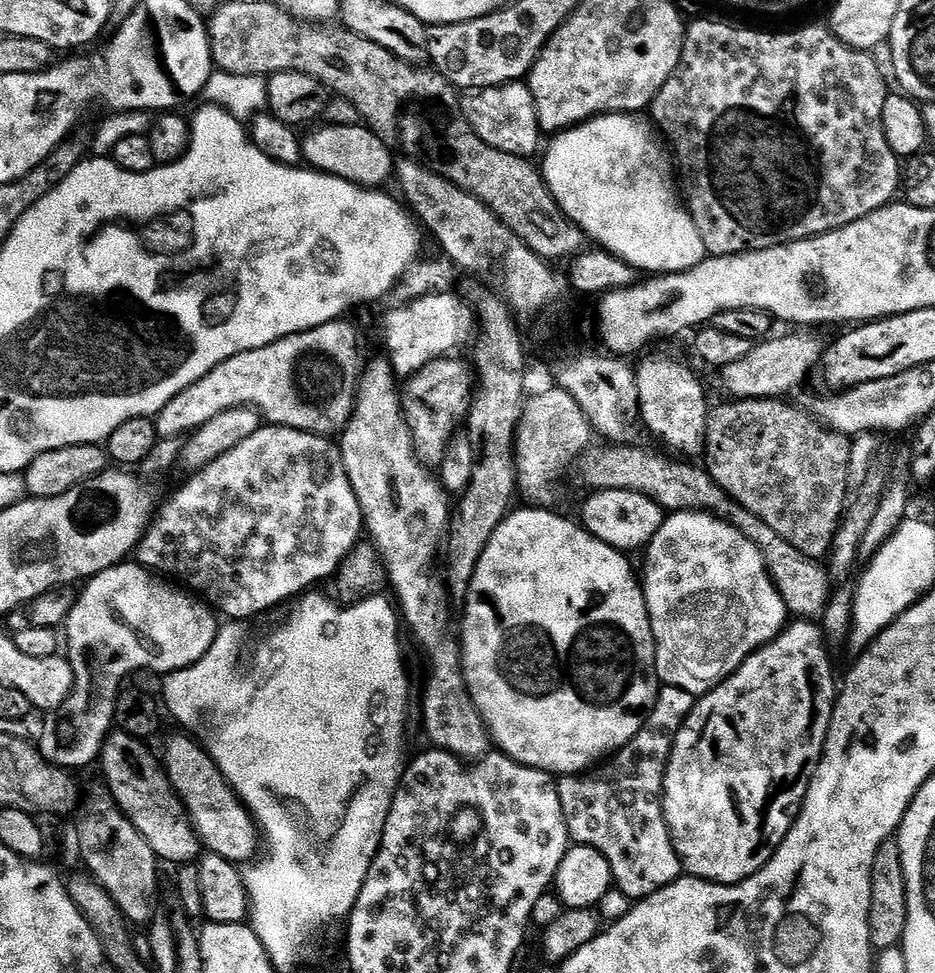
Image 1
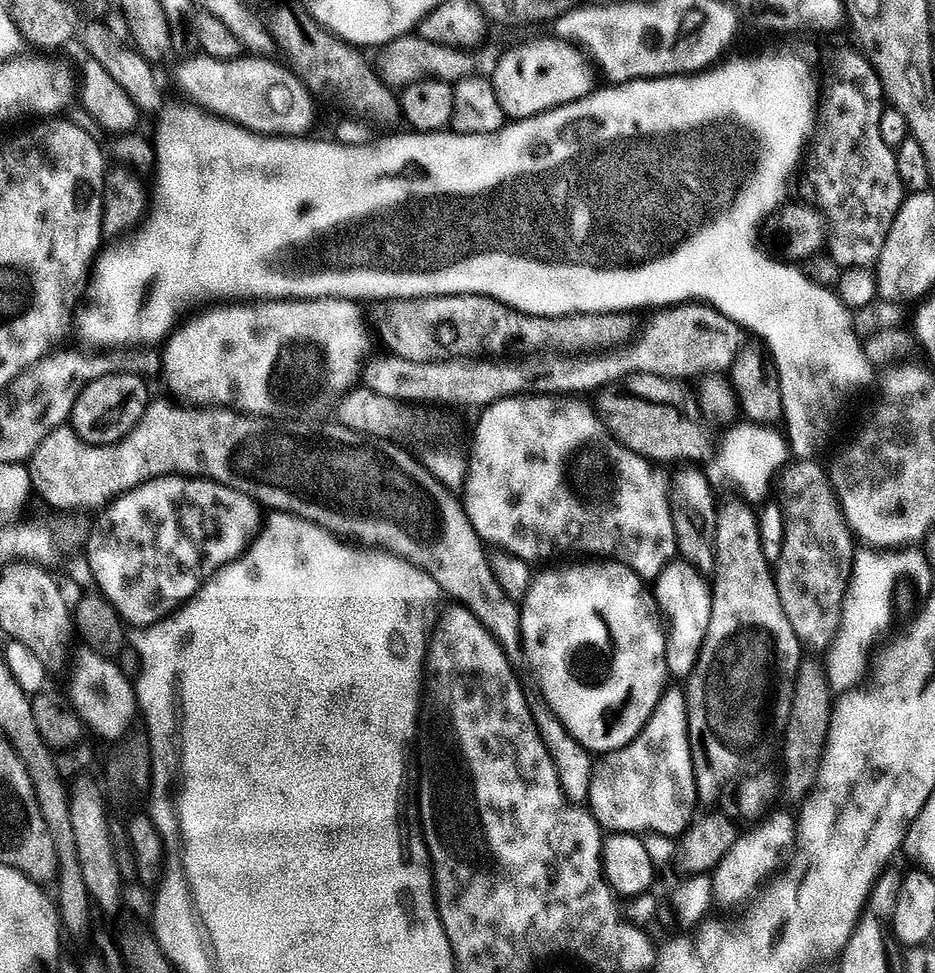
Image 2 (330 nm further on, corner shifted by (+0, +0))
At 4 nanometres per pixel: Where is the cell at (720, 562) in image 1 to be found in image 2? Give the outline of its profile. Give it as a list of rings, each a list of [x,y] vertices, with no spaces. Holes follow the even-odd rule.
[[[671,562],[665,565],[654,584],[654,599],[670,629],[667,633],[668,670],[673,677],[687,678],[695,670],[695,664],[698,662],[706,638],[706,630],[710,626],[712,589],[709,581],[703,579],[706,580],[691,564]]]

